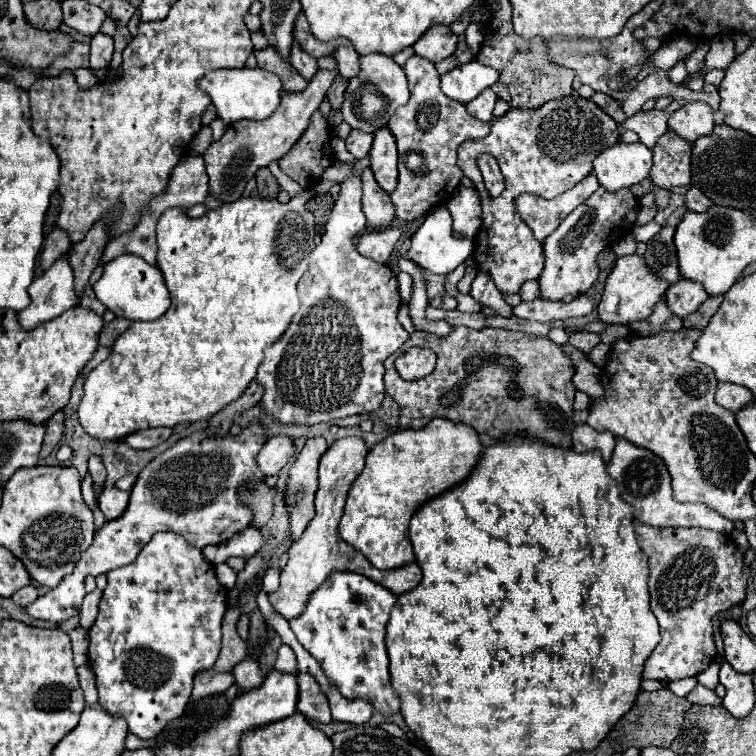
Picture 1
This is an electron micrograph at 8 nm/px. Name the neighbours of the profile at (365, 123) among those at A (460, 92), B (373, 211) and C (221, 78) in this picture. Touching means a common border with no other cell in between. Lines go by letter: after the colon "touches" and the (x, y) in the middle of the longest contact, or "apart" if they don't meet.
A: apart
B: apart
C: apart

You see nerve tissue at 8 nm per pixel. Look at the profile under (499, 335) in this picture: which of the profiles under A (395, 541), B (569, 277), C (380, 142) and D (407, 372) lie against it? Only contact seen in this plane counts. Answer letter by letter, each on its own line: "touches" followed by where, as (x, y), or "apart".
A: touches (446, 419)
B: apart
C: apart
D: touches (419, 377)

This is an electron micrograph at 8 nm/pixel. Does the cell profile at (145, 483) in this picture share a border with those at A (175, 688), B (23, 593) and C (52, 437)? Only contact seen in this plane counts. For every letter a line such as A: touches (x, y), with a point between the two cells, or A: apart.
A: touches (150, 539)
B: touches (34, 602)
C: apart

